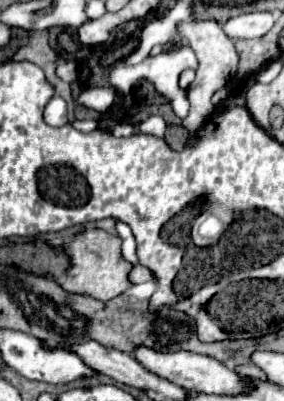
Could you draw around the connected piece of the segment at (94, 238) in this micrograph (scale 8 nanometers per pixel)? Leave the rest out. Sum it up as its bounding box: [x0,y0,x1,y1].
[62,229,132,301]

